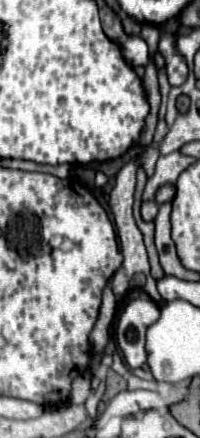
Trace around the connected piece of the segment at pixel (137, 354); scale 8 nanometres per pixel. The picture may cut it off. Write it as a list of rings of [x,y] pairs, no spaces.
[[[150,298],[132,299],[120,313],[120,327],[116,323],[116,341],[124,353],[130,369],[142,367],[146,363],[144,335],[146,329],[158,319],[160,307]]]

